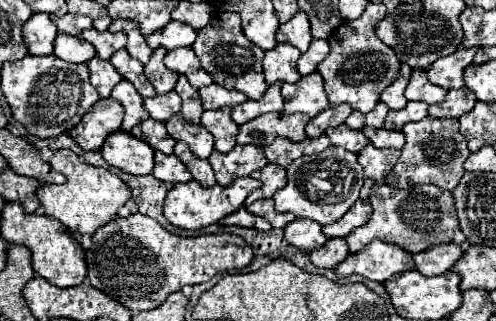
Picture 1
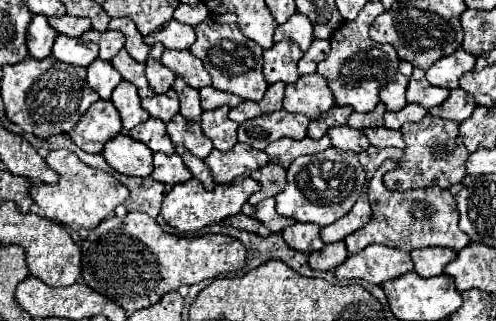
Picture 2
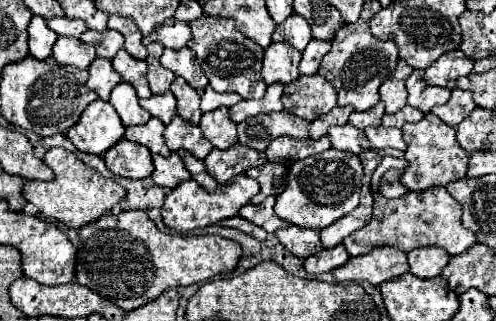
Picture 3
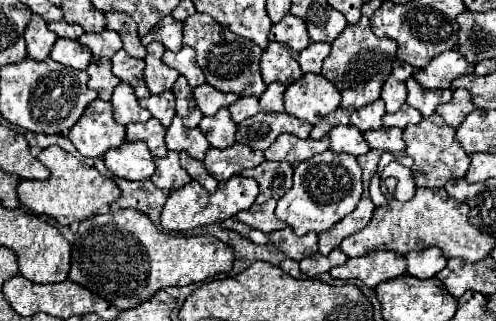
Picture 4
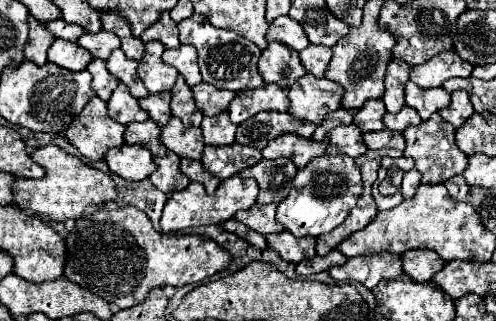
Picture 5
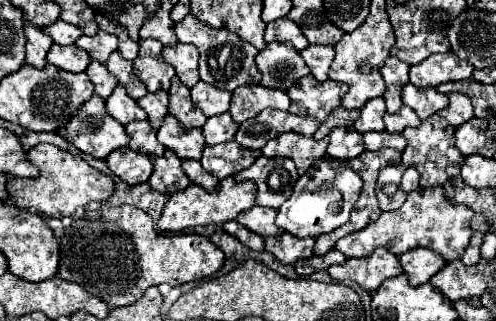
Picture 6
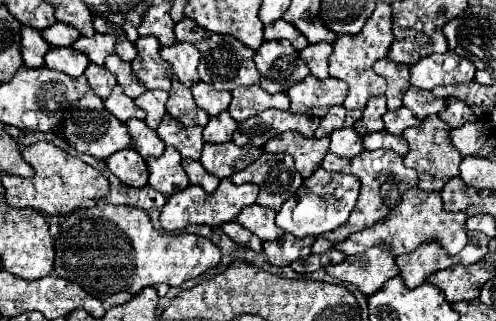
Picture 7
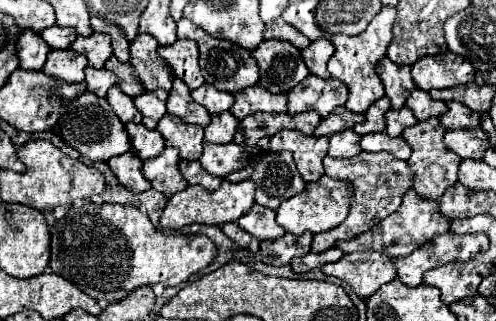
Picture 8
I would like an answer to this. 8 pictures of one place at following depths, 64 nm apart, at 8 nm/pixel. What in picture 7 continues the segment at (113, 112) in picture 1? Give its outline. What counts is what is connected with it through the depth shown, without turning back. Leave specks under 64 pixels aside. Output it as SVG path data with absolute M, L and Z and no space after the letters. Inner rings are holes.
M88 90L84 94L84 98L78 102L74 116L64 122L64 140L68 140L68 144L72 144L78 152L90 154L100 160L106 160L110 154L130 146L130 136L128 136L126 124L116 120L116 116L112 116L112 112L108 112L104 108L104 100L98 98L92 90Z

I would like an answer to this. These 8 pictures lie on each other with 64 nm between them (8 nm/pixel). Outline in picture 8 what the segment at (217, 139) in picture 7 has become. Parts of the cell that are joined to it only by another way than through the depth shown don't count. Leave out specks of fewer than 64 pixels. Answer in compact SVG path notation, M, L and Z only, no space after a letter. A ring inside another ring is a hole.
M230 112L214 114L212 116L212 122L204 128L204 140L206 142L212 142L212 144L232 142L238 124L240 124L240 120L236 120Z

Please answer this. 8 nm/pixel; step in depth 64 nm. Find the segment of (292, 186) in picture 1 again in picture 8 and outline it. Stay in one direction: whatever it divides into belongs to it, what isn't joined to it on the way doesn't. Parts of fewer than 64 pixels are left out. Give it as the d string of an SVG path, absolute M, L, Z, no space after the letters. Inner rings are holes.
M322 176L320 182L316 184L306 184L306 190L300 196L294 196L292 200L286 200L284 204L280 204L278 212L278 224L284 226L286 232L292 232L296 236L304 234L306 230L310 230L312 234L318 232L326 232L330 228L336 228L346 216L348 216L348 184L340 182L340 180L332 180L330 176Z

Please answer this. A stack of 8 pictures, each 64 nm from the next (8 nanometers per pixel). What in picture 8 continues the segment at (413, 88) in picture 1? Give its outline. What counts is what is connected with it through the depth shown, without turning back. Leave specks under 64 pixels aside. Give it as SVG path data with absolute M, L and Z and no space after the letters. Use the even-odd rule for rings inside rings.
M418 88L412 90L410 98L406 100L406 106L414 112L414 116L418 120L426 120L430 116L440 118L444 112L448 112L448 108L446 108L444 102L438 102L438 100L428 98L428 94L424 90L418 90Z

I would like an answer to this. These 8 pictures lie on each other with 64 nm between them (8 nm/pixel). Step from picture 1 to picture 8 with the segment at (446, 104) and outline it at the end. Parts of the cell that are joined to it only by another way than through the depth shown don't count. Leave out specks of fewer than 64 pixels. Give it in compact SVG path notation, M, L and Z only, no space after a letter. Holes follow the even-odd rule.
M448 102L448 112L440 118L440 124L446 130L462 130L462 128L472 128L480 124L480 114L470 110L468 106L460 102Z

